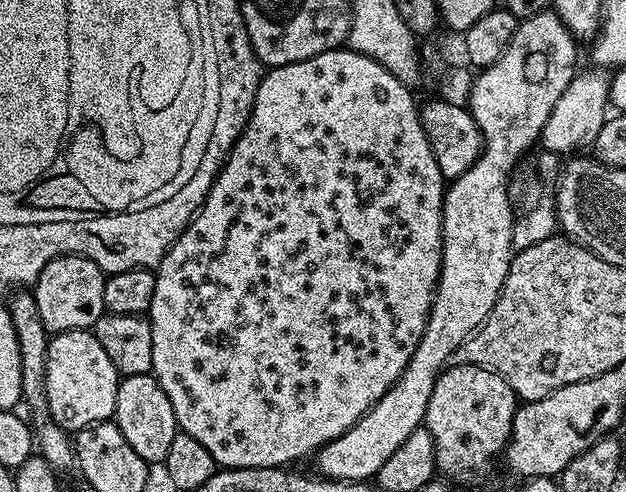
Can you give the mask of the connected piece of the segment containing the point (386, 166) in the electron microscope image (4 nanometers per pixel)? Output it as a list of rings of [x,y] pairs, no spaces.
[[[348,47],[332,49],[323,55],[315,55],[311,59],[303,59],[299,63],[287,63],[286,65],[272,66],[262,76],[255,103],[251,115],[247,119],[245,129],[234,143],[218,173],[211,191],[205,197],[205,201],[193,215],[193,220],[175,239],[175,243],[167,251],[167,255],[156,266],[155,295],[151,299],[151,307],[147,314],[147,320],[151,325],[151,355],[153,356],[152,376],[157,378],[163,391],[167,391],[167,399],[171,399],[171,411],[175,411],[177,428],[182,433],[191,435],[191,439],[199,439],[207,451],[211,451],[211,459],[217,461],[218,466],[226,469],[276,469],[278,467],[292,466],[292,461],[301,461],[304,457],[312,458],[318,449],[327,443],[339,439],[343,431],[352,427],[358,419],[365,414],[399,378],[407,367],[411,355],[415,355],[415,347],[419,347],[419,339],[423,339],[423,331],[427,327],[429,312],[433,306],[433,299],[437,295],[437,280],[441,274],[441,256],[443,255],[443,203],[447,182],[439,171],[439,163],[435,163],[435,155],[431,151],[431,143],[423,131],[421,114],[418,102],[413,102],[414,90],[396,78],[387,67],[379,64],[375,59],[366,54],[355,52]]]

